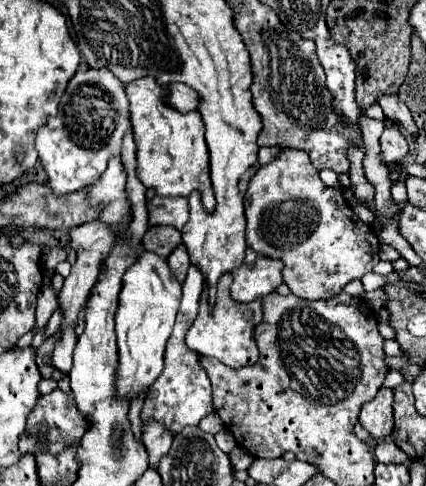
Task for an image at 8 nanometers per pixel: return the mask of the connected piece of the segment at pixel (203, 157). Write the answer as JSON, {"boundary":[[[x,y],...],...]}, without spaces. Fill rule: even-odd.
{"boundary":[[[152,76],[134,80],[126,86],[126,94],[130,100],[130,112],[132,112],[132,130],[134,130],[134,142],[136,142],[136,174],[144,182],[146,188],[154,188],[160,196],[188,196],[192,190],[202,192],[202,202],[206,210],[214,208],[214,188],[210,182],[210,154],[204,138],[204,124],[198,110],[192,112],[176,112],[168,106],[168,88],[160,86]]]}

